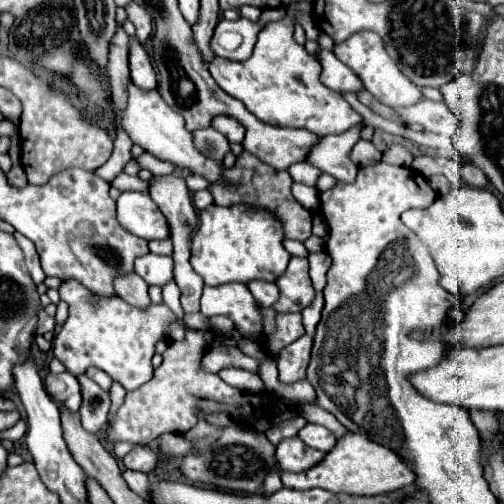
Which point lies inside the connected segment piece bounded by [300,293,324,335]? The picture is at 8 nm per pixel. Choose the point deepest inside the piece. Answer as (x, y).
(311, 314)

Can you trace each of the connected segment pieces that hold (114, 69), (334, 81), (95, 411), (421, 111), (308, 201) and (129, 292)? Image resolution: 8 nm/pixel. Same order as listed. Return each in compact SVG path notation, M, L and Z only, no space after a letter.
M118 25L112 45L108 49L108 81L112 87L112 99L116 103L116 109L122 109L126 105L126 81L130 79L128 73L128 35L122 25Z
M320 49L320 63L322 63L322 81L326 86L334 91L340 92L358 92L362 91L362 81L358 79L358 75L344 65L342 61L336 59L336 55L332 51Z
M76 375L76 379L80 381L80 387L82 387L82 407L80 407L82 427L88 433L98 433L108 419L110 395L86 375Z
M430 99L420 101L418 105L406 107L406 109L396 109L404 121L408 123L418 123L424 127L424 131L432 133L454 133L458 123L454 113L444 105L444 101L436 103Z
M294 183L292 185L292 195L306 207L306 209L316 209L318 207L318 191L314 191L312 187L308 185L302 185L302 183Z
M126 273L126 275L120 275L116 277L114 281L114 289L116 293L126 299L130 305L136 305L136 307L148 307L150 303L150 297L148 297L148 285L146 281L136 275L136 273Z

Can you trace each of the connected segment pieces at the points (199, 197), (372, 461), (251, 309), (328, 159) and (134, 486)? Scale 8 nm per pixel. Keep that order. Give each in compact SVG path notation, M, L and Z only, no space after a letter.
M208 189L200 190L192 194L194 206L199 209L205 209L213 203L213 197Z
M346 433L346 437L338 439L336 447L326 453L326 457L316 465L302 473L278 471L284 487L290 489L328 489L332 493L356 493L356 497L376 497L376 493L392 493L414 483L414 473L404 465L404 461L378 443L372 443L368 437L358 433Z
M228 283L218 287L204 287L200 303L202 315L226 315L236 323L236 329L242 335L262 333L262 307L256 305L256 299L252 297L252 293L248 293L246 285Z
M354 125L352 129L344 131L342 135L322 137L322 141L310 151L306 161L320 167L324 173L330 173L338 181L352 183L356 179L358 167L348 159L348 153L350 153L348 141L358 141L360 131L362 131L362 125Z
M124 469L124 479L128 483L128 487L138 493L140 497L146 497L148 495L148 489L150 489L150 481L148 481L148 475L140 473L140 471L132 471L132 469Z

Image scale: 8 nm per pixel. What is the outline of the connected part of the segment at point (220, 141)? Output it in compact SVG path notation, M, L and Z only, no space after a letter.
M208 127L208 129L198 129L198 131L194 133L194 143L196 143L196 147L198 147L204 155L208 155L208 157L212 157L212 159L222 159L224 153L230 151L228 139L226 139L220 131L216 131L216 129L212 129L212 127Z

